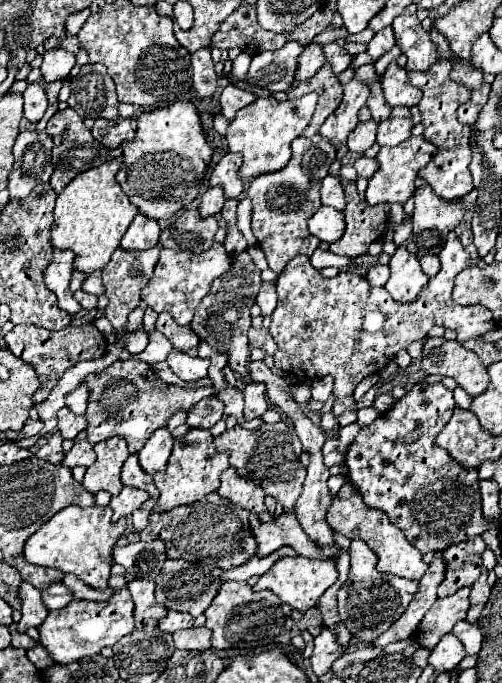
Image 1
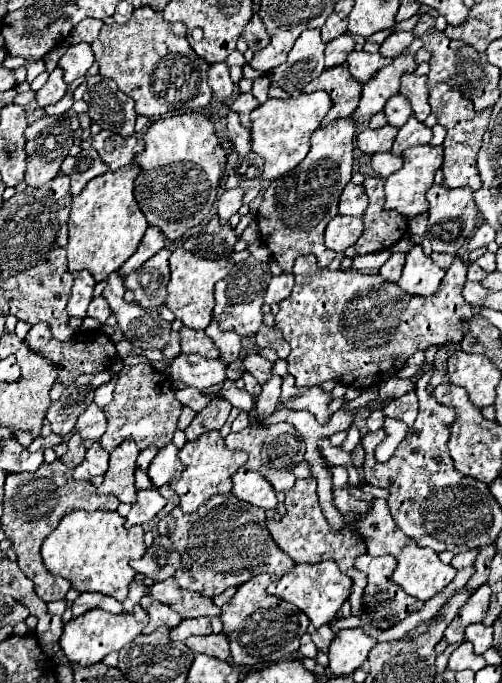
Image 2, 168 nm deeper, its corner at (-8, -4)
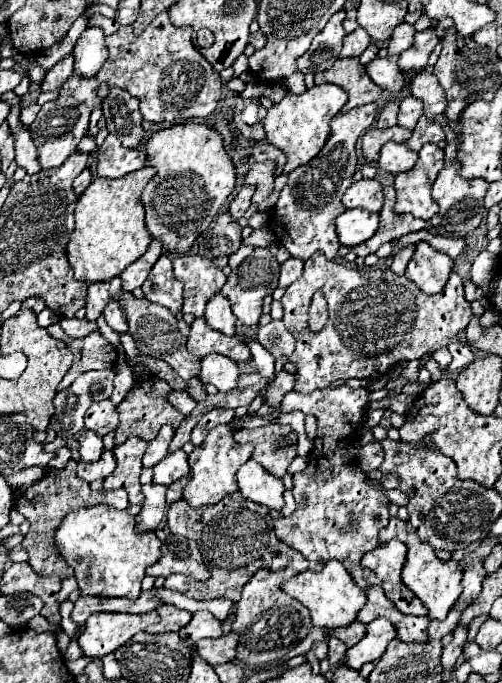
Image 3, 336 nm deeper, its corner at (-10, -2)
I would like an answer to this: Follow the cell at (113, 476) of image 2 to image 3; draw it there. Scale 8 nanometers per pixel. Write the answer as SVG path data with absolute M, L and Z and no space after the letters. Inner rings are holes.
M128 437L122 445L114 447L116 455L116 471L104 479L104 489L122 487L128 491L130 505L140 505L144 495L140 491L140 471L142 471L142 455L148 443L138 437Z

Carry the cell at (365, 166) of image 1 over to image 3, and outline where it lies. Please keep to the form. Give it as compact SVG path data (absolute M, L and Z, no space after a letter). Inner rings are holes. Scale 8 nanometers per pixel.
M386 143L380 151L378 165L388 173L402 173L416 165L418 153L408 149L404 143Z

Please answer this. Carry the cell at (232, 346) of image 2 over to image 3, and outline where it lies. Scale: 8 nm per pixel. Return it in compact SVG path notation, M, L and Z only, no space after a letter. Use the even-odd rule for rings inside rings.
M216 293L208 301L204 317L212 329L222 331L226 335L236 335L236 317L230 309L230 301L222 293Z

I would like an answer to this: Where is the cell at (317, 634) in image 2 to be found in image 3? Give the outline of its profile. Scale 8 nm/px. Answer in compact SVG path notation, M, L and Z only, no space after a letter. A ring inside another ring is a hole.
M330 639L328 649L330 649L328 651L328 661L330 661L330 665L336 665L336 663L340 663L344 659L344 653L346 653L348 647L338 639Z

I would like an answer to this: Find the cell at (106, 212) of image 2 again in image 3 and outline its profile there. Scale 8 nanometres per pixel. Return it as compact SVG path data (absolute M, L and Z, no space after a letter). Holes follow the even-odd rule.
M142 167L140 171L128 173L120 179L96 177L92 185L78 197L74 211L76 225L70 233L70 243L66 249L78 281L110 281L146 253L152 237L144 225L144 205L140 201L140 193L154 175L154 167Z

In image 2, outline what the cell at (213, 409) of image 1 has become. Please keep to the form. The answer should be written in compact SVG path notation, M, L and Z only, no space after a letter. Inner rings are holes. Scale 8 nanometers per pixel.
M222 397L212 399L200 413L196 413L194 421L188 425L186 439L192 441L210 429L222 429L222 425L226 423L226 419L230 415L230 409L232 409L232 405L228 399L222 399Z

